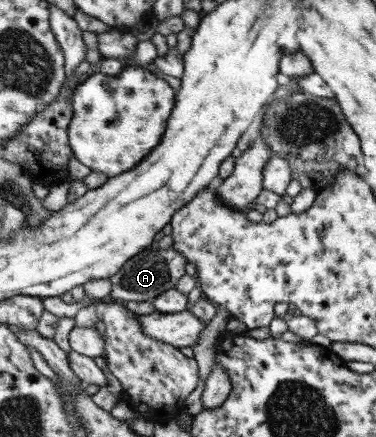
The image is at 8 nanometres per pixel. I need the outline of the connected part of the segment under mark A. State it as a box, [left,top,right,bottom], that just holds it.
[110,246,188,303]

